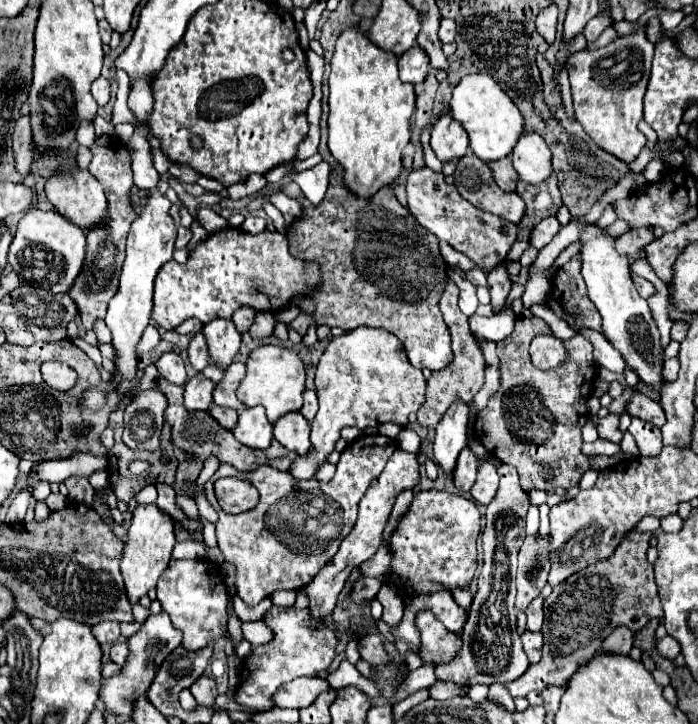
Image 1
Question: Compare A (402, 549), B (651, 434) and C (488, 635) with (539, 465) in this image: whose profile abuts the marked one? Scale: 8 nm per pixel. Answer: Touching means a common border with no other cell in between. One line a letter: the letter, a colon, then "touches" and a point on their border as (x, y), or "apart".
A: apart
B: apart
C: touches (517, 475)

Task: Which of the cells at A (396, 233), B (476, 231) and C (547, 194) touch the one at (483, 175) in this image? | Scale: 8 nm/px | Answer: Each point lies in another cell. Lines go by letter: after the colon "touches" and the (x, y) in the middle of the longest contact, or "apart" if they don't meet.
A: apart
B: touches (481, 208)
C: touches (524, 204)

